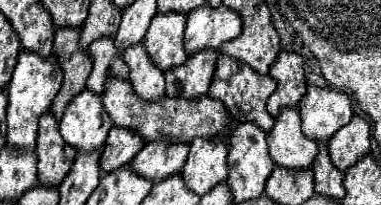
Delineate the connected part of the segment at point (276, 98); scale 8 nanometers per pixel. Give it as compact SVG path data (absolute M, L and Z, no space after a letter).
M282 51L278 59L270 67L270 77L278 83L278 89L268 99L268 113L272 117L278 117L284 107L296 107L306 93L306 81L304 81L304 59L296 53Z

